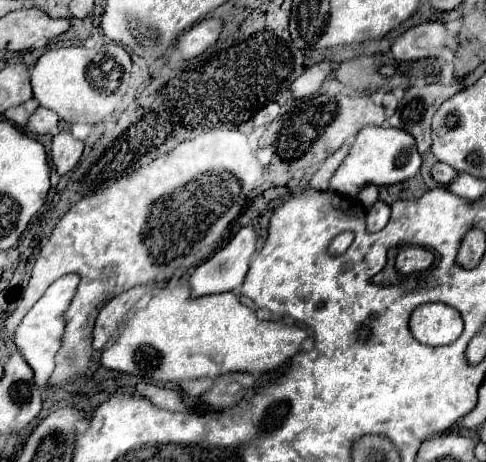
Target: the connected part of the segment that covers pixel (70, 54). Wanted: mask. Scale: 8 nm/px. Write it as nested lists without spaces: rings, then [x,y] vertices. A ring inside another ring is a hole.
[[[110,42],[108,48],[70,46],[48,50],[32,68],[34,98],[40,102],[40,106],[54,110],[56,114],[60,114],[62,120],[70,124],[98,124],[116,110],[120,102],[120,94],[116,92],[116,88],[122,84],[122,78],[130,72],[130,66],[130,54],[114,42]]]

